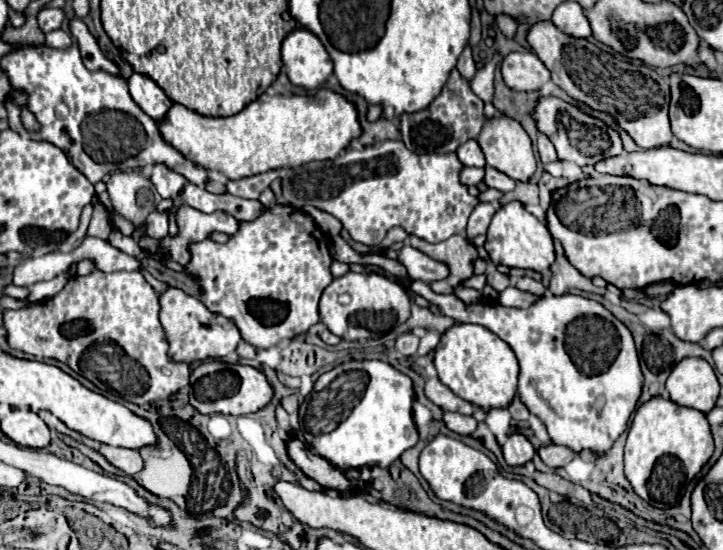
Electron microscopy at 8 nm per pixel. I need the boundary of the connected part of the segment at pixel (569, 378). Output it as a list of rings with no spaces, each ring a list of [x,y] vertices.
[[[334,236],[334,259],[347,264],[372,265],[384,269],[386,273],[398,277],[398,279],[408,279],[410,289],[424,297],[426,301],[432,301],[434,305],[440,307],[442,315],[452,317],[456,323],[476,323],[498,335],[502,341],[506,341],[518,363],[520,363],[520,379],[518,379],[518,397],[520,401],[528,407],[532,415],[536,415],[548,429],[548,435],[554,445],[564,445],[572,449],[574,453],[582,453],[588,449],[592,457],[604,455],[610,451],[612,443],[626,431],[630,415],[634,413],[638,399],[642,395],[642,385],[644,377],[640,371],[640,361],[638,353],[634,347],[632,333],[624,323],[620,323],[608,309],[604,309],[600,303],[580,297],[580,295],[546,295],[532,303],[526,309],[514,309],[514,307],[502,307],[498,301],[478,301],[472,305],[462,303],[454,295],[438,295],[430,289],[428,283],[424,281],[414,281],[408,277],[406,267],[400,261],[392,261],[382,253],[367,253],[361,255],[356,253],[349,244],[340,236]]]

